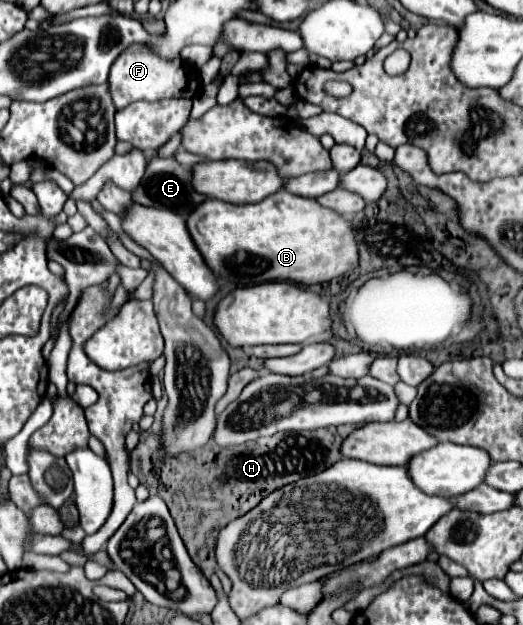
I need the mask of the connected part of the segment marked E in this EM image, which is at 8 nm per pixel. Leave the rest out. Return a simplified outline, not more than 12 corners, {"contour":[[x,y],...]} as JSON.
{"contour":[[153,157],[133,191],[143,207],[183,219],[203,203],[193,171],[173,157]]}

